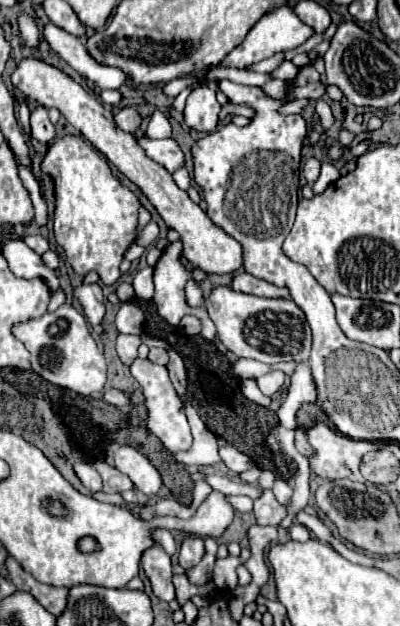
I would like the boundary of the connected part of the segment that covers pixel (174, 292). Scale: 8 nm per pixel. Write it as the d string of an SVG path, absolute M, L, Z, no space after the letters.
M169 243L169 245L165 247L165 251L161 253L157 265L155 265L155 273L153 273L153 281L155 281L155 297L153 297L153 301L155 301L155 307L159 307L159 315L161 315L169 325L179 325L179 321L181 321L183 315L197 315L197 317L201 319L201 323L203 323L201 337L203 337L205 341L215 341L217 331L215 331L213 321L209 319L207 311L205 311L205 309L191 309L191 307L185 303L185 283L187 283L187 279L193 277L193 279L197 279L197 281L203 281L207 275L205 275L201 269L195 269L193 275L187 273L187 271L183 269L183 265L179 263L179 255L181 255L181 243Z

